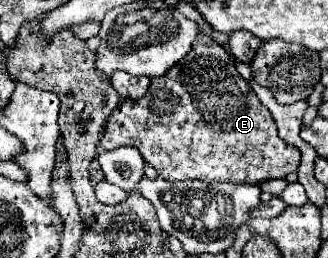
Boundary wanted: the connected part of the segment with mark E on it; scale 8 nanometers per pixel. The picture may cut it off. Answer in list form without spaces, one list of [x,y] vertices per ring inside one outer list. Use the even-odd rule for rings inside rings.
[[[199,34],[193,50],[167,76],[153,78],[141,100],[123,100],[105,124],[101,148],[135,146],[161,178],[259,184],[297,172],[301,152],[277,136],[271,112],[239,76],[225,48]]]

